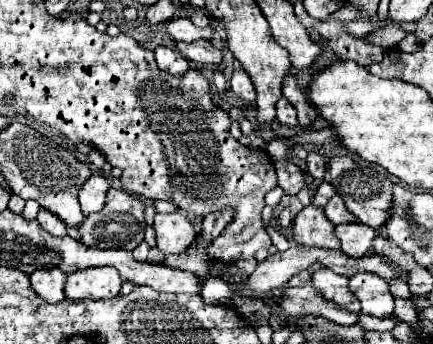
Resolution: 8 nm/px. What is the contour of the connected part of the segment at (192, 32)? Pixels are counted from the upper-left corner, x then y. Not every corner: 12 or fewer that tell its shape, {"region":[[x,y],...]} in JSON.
{"region":[[190,19],[164,23],[176,41],[214,41],[212,27],[198,29]]}

